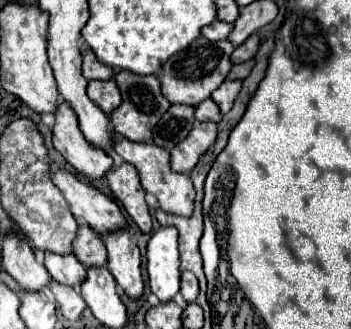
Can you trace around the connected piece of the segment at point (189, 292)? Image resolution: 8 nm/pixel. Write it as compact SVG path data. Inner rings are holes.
M183 270L183 276L181 276L181 294L183 294L183 298L187 302L195 302L197 296L199 296L199 280L189 270Z

